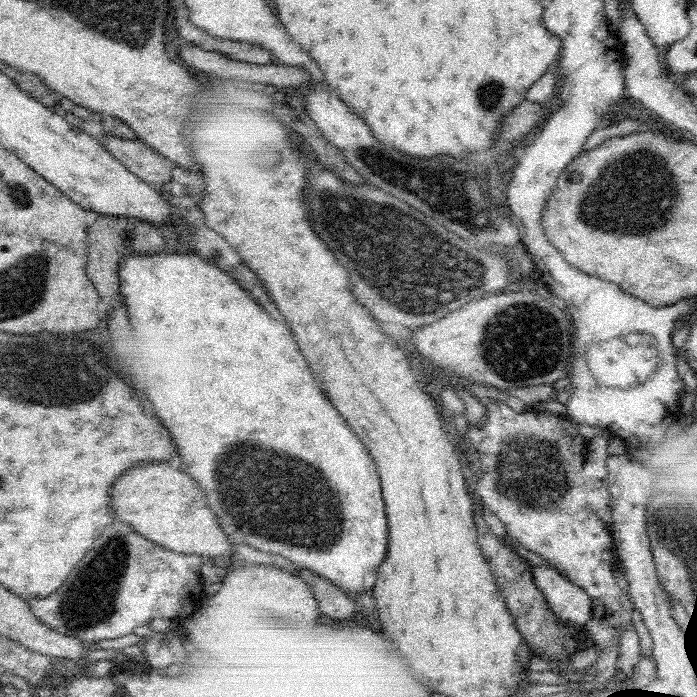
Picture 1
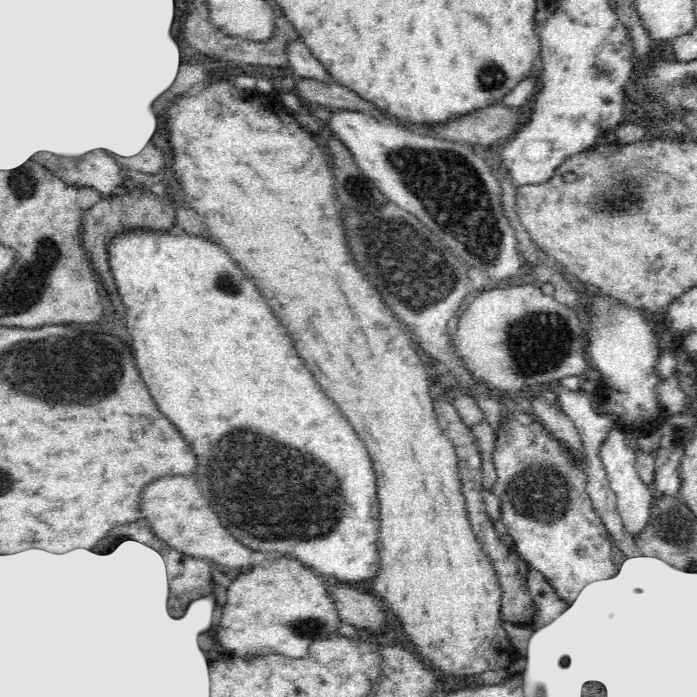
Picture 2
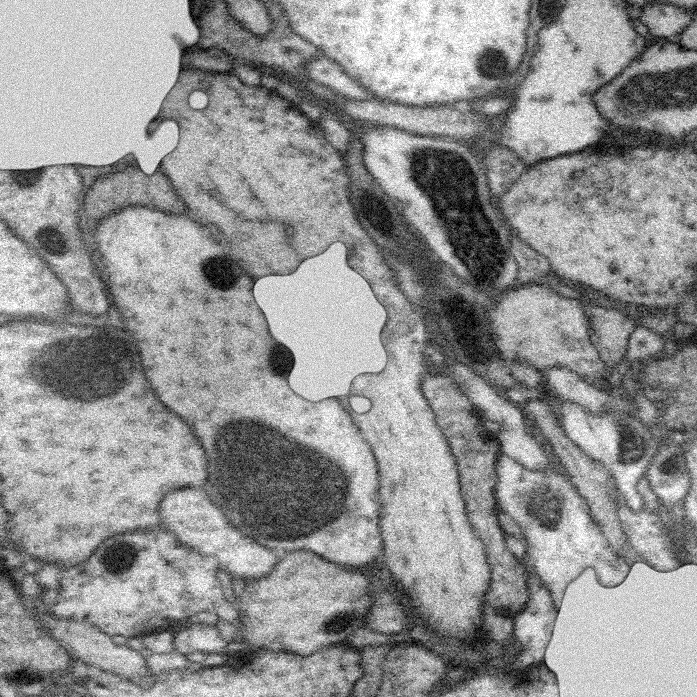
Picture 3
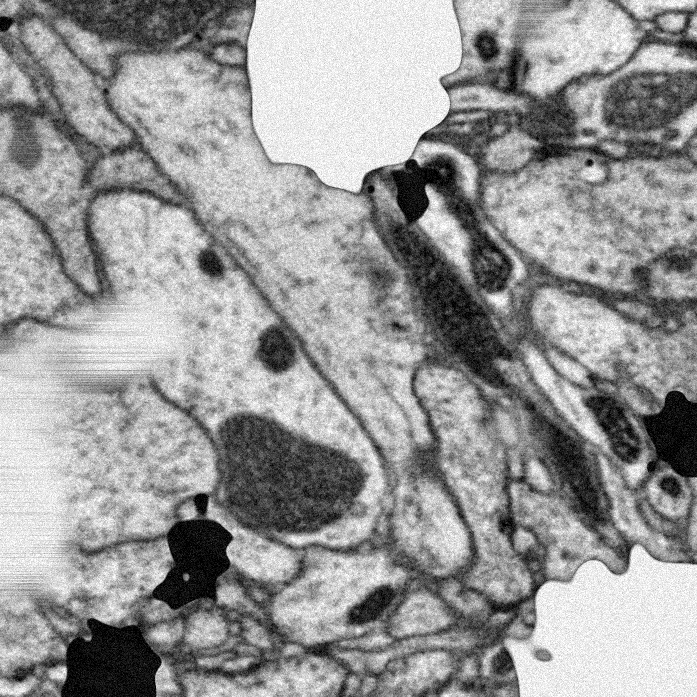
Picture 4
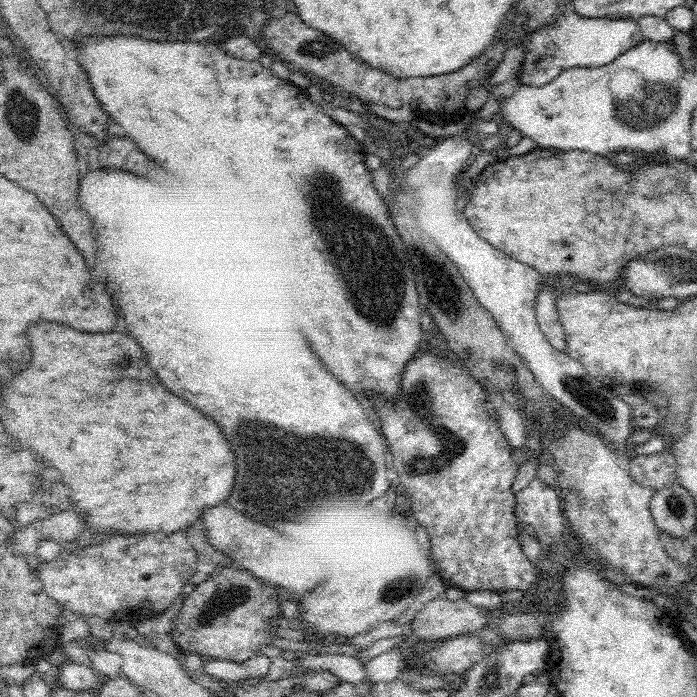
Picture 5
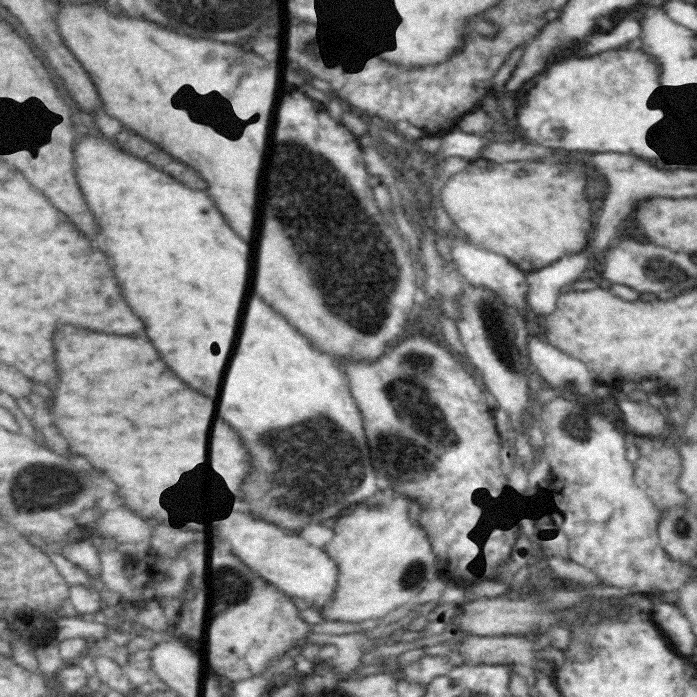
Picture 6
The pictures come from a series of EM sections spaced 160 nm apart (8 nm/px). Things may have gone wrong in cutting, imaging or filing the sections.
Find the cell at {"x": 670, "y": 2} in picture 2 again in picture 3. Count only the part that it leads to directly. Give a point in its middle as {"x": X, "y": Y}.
{"x": 664, "y": 20}

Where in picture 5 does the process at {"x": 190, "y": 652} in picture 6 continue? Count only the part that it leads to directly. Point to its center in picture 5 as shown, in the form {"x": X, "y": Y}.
{"x": 164, "y": 674}

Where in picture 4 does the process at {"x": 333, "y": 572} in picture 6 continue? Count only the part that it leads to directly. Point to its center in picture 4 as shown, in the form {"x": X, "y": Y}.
{"x": 259, "y": 559}

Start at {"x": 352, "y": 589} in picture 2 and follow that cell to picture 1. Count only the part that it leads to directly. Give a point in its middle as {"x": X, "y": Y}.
{"x": 334, "y": 602}

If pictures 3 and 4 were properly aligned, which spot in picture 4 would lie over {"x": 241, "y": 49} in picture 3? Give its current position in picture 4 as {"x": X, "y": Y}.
{"x": 241, "y": 49}

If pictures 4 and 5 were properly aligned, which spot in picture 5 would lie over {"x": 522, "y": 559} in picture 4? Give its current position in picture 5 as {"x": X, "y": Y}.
{"x": 522, "y": 559}

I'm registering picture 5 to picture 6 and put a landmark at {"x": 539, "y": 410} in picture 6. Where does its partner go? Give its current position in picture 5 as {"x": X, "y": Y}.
{"x": 543, "y": 410}

